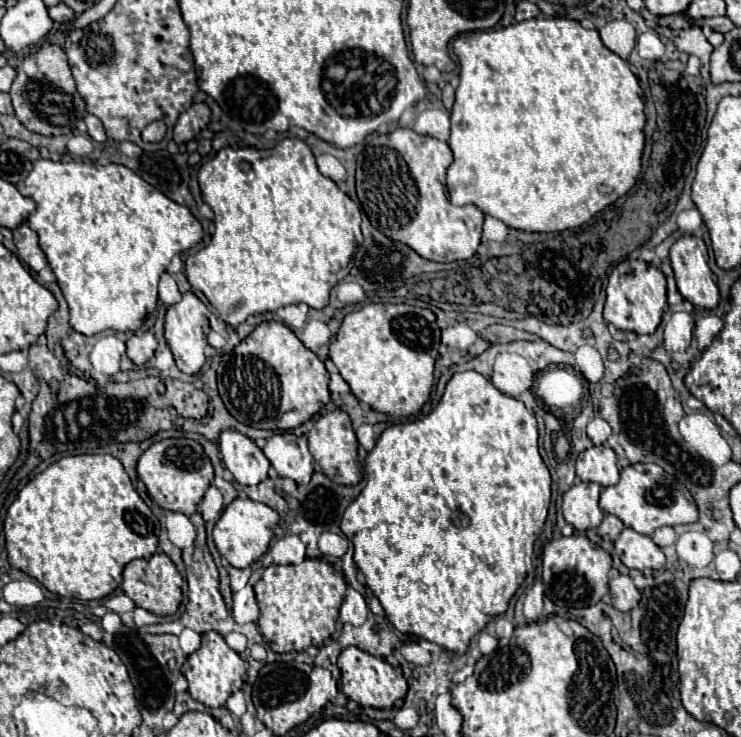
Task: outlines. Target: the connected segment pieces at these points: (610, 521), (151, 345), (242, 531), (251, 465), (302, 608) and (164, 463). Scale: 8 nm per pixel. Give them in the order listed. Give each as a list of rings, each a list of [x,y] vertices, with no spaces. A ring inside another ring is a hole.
[[[604,514],[604,520],[602,524],[596,528],[596,532],[604,538],[604,540],[616,540],[618,534],[622,532],[624,524],[620,518],[616,518],[614,514]]]
[[[150,330],[142,332],[142,334],[134,334],[126,342],[128,358],[134,364],[140,364],[140,366],[146,364],[154,356],[154,350],[156,350],[156,338],[154,338],[154,334]]]
[[[236,498],[224,508],[220,520],[216,522],[216,526],[212,530],[214,544],[216,544],[218,552],[234,568],[246,568],[246,566],[254,564],[268,550],[276,524],[278,524],[278,512],[272,510],[270,506],[266,506],[262,502],[254,502],[250,498]]]
[[[224,430],[220,434],[220,454],[224,466],[232,472],[238,484],[256,486],[268,478],[268,458],[264,458],[264,452],[254,440],[238,430]]]
[[[306,558],[300,566],[270,564],[254,584],[260,616],[258,629],[274,652],[300,652],[310,646],[322,646],[332,638],[342,600],[346,596],[344,576],[326,560]]]
[[[168,438],[162,442],[154,442],[140,456],[138,476],[142,478],[148,494],[160,508],[192,516],[202,502],[206,488],[212,484],[214,468],[198,442],[190,438]]]

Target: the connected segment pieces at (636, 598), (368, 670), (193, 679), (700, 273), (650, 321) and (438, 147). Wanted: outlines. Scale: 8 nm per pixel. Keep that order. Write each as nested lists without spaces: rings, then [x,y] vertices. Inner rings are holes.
[[[616,572],[610,578],[610,598],[614,608],[622,612],[630,612],[640,602],[640,590],[634,586],[630,576]]]
[[[348,646],[342,650],[338,658],[338,668],[342,672],[342,692],[360,706],[392,708],[398,698],[406,696],[408,684],[406,684],[406,678],[402,676],[402,670],[390,666],[386,660],[376,658],[356,646]]]
[[[206,632],[202,636],[202,646],[190,654],[182,666],[182,674],[188,680],[188,692],[194,700],[208,708],[220,708],[226,704],[228,696],[240,690],[246,676],[246,662],[236,650],[232,650],[218,632]]]
[[[685,235],[670,248],[670,260],[680,294],[700,310],[714,310],[720,300],[714,274],[708,268],[707,247],[696,236]]]
[[[622,260],[614,266],[608,276],[606,286],[606,304],[604,304],[604,320],[614,324],[618,330],[636,332],[636,334],[652,334],[666,306],[666,276],[654,264],[644,260]]]
[[[396,128],[390,134],[372,138],[358,156],[358,166],[356,166],[358,200],[364,212],[368,214],[372,226],[382,234],[386,234],[388,238],[404,242],[406,246],[416,250],[422,258],[434,262],[454,262],[454,260],[472,258],[480,244],[484,214],[478,206],[472,204],[454,206],[446,196],[446,170],[452,164],[452,160],[454,158],[448,142],[416,134],[414,130],[408,128]]]

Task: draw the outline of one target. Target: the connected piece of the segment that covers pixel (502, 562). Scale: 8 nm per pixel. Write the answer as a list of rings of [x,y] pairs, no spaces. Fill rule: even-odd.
[[[476,370],[456,372],[446,390],[434,408],[422,419],[388,426],[382,436],[378,438],[372,452],[368,452],[364,462],[366,472],[366,488],[360,496],[348,506],[342,516],[340,530],[350,538],[354,544],[354,562],[362,570],[366,584],[380,600],[388,622],[402,634],[414,634],[428,642],[434,642],[450,652],[464,654],[468,642],[474,634],[478,634],[494,616],[502,616],[508,608],[510,598],[516,594],[520,584],[524,582],[527,572],[532,568],[534,544],[548,515],[550,506],[550,472],[540,456],[538,450],[538,422],[532,410],[528,410],[520,400],[502,394],[498,388],[492,386],[488,378],[478,374]]]

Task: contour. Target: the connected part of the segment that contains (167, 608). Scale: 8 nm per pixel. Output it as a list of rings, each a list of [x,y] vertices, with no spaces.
[[[154,554],[150,558],[132,560],[124,568],[122,590],[134,600],[136,606],[146,608],[158,616],[166,616],[174,614],[182,602],[182,576],[178,574],[174,562],[166,554]]]

